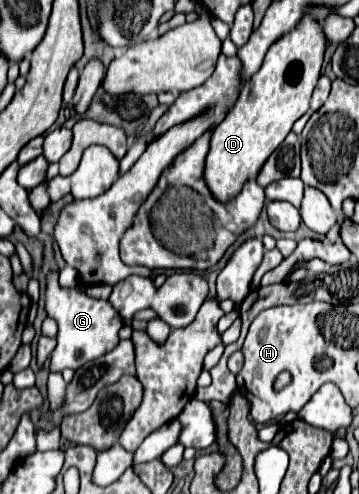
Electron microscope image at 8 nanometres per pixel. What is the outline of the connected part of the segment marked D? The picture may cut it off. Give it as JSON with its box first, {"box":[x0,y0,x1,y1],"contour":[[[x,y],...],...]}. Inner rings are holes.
{"box":[203,18,323,204],"contour":[[[303,18],[293,32],[269,48],[261,70],[241,88],[235,106],[211,134],[203,180],[217,202],[225,204],[233,200],[243,190],[243,184],[259,174],[267,158],[287,138],[291,126],[309,110],[311,94],[323,66],[323,54],[323,30],[313,18]]]}

